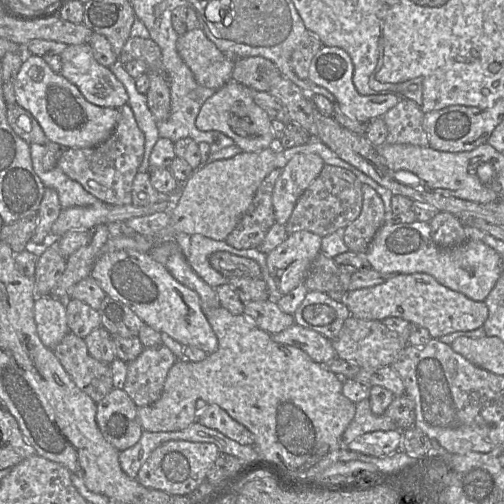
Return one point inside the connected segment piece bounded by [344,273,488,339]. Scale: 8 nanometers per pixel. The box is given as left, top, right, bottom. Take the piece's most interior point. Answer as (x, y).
(419, 298)

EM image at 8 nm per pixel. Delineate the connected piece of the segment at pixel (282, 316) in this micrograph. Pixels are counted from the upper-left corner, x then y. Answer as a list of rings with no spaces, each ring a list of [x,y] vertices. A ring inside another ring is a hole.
[[[269,299],[245,303],[243,315],[270,335],[280,333],[295,323],[293,315],[284,313],[277,303]]]

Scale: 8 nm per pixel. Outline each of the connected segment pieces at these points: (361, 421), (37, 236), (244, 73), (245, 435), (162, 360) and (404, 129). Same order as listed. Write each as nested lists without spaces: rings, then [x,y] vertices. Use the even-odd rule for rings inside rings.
[[[365,398],[356,403],[355,416],[342,435],[342,446],[368,432],[394,429],[397,429],[395,423],[385,415],[374,414],[369,399]]]
[[[45,188],[45,192],[38,209],[38,224],[31,239],[31,247],[39,250],[51,235],[51,228],[57,220],[62,207],[59,202],[57,191],[52,188]]]
[[[261,56],[236,58],[232,80],[248,88],[269,92],[273,80],[283,76],[277,66]]]
[[[208,404],[198,414],[197,421],[208,428],[218,430],[240,444],[254,445],[254,435],[216,404]]]
[[[161,345],[144,348],[135,360],[128,362],[123,389],[137,407],[160,398],[168,372],[177,360],[171,350]]]
[[[401,99],[394,107],[383,115],[387,127],[386,143],[426,147],[429,144],[422,121],[424,113],[420,106],[412,100]]]

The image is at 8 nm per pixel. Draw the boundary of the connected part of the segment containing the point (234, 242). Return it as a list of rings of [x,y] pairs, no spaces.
[[[274,169],[261,182],[253,201],[233,231],[225,239],[236,249],[258,248],[275,223],[273,190],[282,169]]]

